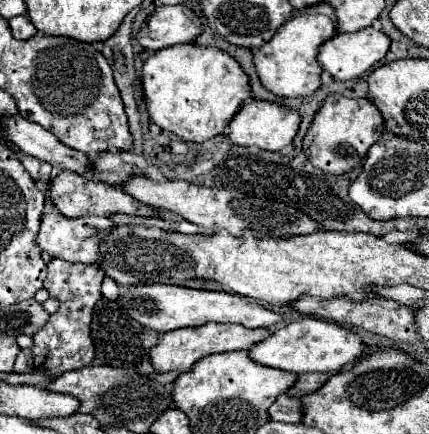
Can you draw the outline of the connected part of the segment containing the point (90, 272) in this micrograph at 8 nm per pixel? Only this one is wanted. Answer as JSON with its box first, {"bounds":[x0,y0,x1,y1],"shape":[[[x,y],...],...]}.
{"bounds":[34,258,104,378],"shape":[[[52,258],[48,262],[48,276],[44,280],[44,288],[50,296],[60,300],[60,308],[50,316],[46,326],[34,336],[34,364],[40,370],[50,372],[54,378],[68,372],[88,366],[94,360],[94,346],[90,338],[90,322],[92,322],[92,306],[100,298],[100,284],[104,280],[104,272],[96,264],[72,264],[60,258]]]}

